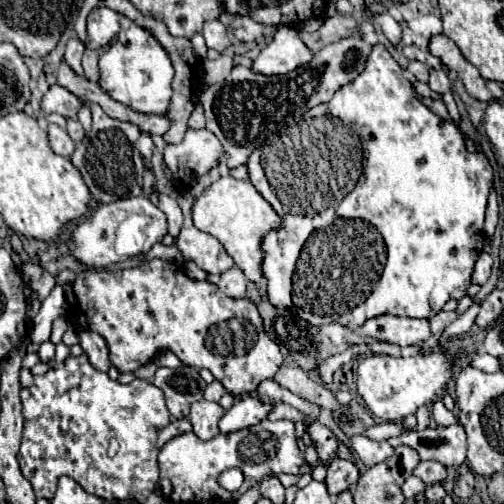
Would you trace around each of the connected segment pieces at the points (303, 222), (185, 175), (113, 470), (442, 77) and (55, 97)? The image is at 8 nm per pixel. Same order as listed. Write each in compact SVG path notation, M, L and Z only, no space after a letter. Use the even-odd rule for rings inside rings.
M374 45L366 69L348 85L340 87L334 97L328 103L322 103L308 111L308 119L320 119L322 127L288 127L288 133L284 141L284 135L278 137L278 141L258 147L250 159L248 159L248 175L250 183L258 189L258 193L282 215L284 223L280 231L272 231L264 237L264 277L268 281L268 299L274 307L286 307L300 315L304 321L312 325L326 325L326 323L342 323L348 329L358 329L372 317L380 315L398 315L398 317L424 317L430 319L436 315L444 303L450 299L462 299L470 287L470 275L476 259L482 253L484 247L484 213L488 195L492 189L492 165L488 163L486 155L482 153L479 144L476 145L476 153L466 151L466 137L462 131L446 119L440 119L434 115L426 105L420 103L420 99L414 95L410 81L402 75L400 65L392 59L392 55L382 47Z
M186 131L182 143L166 145L164 163L170 169L170 183L178 193L190 191L196 177L206 175L224 161L222 143L210 131Z
M80 355L68 357L62 365L50 367L46 375L36 375L34 383L20 391L20 397L24 431L18 459L20 469L30 479L38 499L50 501L62 475L74 479L86 493L102 499L136 499L144 503L144 499L156 489L160 477L156 437L158 431L170 423L170 415L164 403L164 395L154 383L134 379L126 385L120 385L118 381L112 381L106 373L96 371L88 363L86 355ZM112 437L120 441L120 449L114 457L108 457L106 451Z
M432 69L432 71L430 71L430 81L428 81L428 85L430 85L430 89L432 89L434 93L440 93L440 95L444 95L444 93L450 91L450 79L448 79L448 75L446 75L444 69L440 69L440 71Z
M52 85L50 91L42 99L42 111L44 113L60 113L66 119L76 119L78 111L80 111L80 101L68 89L64 89L60 85Z

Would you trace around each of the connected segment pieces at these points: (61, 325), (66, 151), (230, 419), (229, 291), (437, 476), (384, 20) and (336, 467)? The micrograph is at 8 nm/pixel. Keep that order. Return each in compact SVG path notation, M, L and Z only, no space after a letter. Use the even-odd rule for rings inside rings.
M58 317L54 321L54 325L52 325L52 337L50 337L50 341L54 345L58 345L62 341L62 335L66 333L66 329L68 329L68 319L66 317Z
M50 123L48 125L48 137L50 137L50 147L54 153L58 153L62 157L70 157L74 153L74 141L70 139L66 129Z
M252 397L236 401L220 419L220 423L218 423L220 433L228 435L228 433L234 433L240 429L248 429L248 427L260 423L268 415L270 409L272 409L270 405L264 405Z
M232 267L222 273L218 287L228 297L234 297L234 299L244 297L246 295L246 277L238 267Z
M420 461L418 467L414 469L414 475L420 477L426 485L440 483L446 477L446 467L438 461Z
M376 15L374 21L382 27L382 33L390 39L392 45L400 43L400 39L402 39L402 25L394 17L390 17L390 15Z
M334 457L328 463L328 473L326 473L326 481L324 483L326 483L330 495L338 495L342 491L348 491L350 485L356 483L358 477L360 477L358 475L358 467L352 461Z

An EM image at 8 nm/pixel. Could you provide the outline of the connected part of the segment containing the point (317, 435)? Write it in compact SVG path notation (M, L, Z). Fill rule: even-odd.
M314 421L314 423L308 427L308 433L310 433L312 441L314 441L314 447L316 447L316 451L318 451L320 461L322 461L322 463L328 463L328 461L338 453L338 441L336 441L334 433L332 433L328 427L320 425L318 421Z

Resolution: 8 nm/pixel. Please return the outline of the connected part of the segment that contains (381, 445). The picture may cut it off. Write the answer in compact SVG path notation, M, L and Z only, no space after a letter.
M352 435L350 443L352 443L358 459L366 467L372 467L380 461L386 461L394 453L394 449L388 445L388 441L374 441L374 439L368 439L366 435Z

